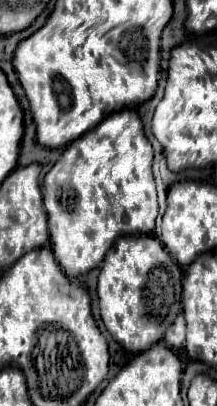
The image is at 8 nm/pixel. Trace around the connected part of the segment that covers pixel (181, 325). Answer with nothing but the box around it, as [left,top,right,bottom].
[164,314,186,350]

